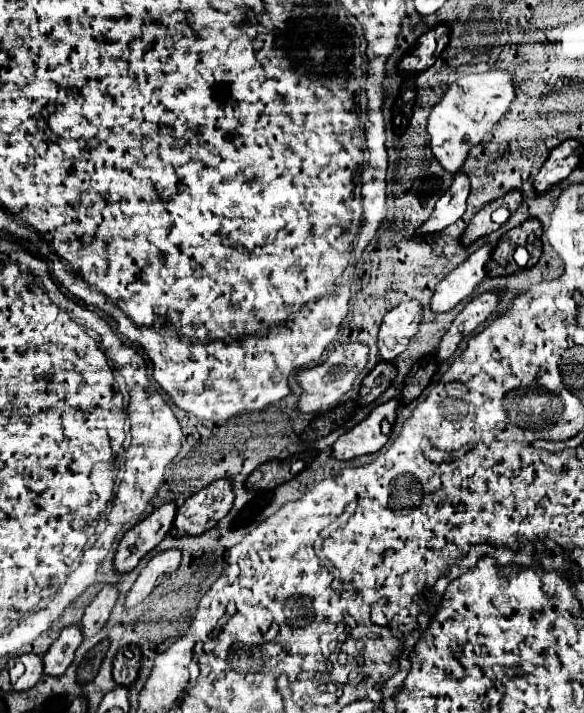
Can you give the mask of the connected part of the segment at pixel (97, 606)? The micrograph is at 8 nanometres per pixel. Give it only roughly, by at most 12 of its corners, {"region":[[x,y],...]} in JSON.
{"region":[[106,584],[84,612],[84,636],[106,624],[118,584]]}

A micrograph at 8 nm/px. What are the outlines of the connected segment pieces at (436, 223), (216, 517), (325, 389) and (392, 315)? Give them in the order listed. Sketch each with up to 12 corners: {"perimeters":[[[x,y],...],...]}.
{"perimeters":[[[456,172],[418,232],[440,232],[466,212],[468,174]],[[232,478],[192,494],[172,536],[202,534],[234,506]],[[362,342],[338,344],[298,372],[302,412],[326,410],[368,362]],[[418,300],[392,308],[380,326],[378,350],[394,360],[418,330]]]}

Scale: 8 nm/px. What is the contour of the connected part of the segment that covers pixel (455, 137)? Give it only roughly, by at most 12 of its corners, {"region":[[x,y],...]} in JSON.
{"region":[[510,70],[462,76],[432,108],[430,148],[460,170],[516,100]]}

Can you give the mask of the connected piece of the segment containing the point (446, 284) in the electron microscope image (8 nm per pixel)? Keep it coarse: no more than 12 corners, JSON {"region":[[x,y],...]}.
{"region":[[484,244],[454,268],[432,296],[448,312],[488,276],[494,244]]}

